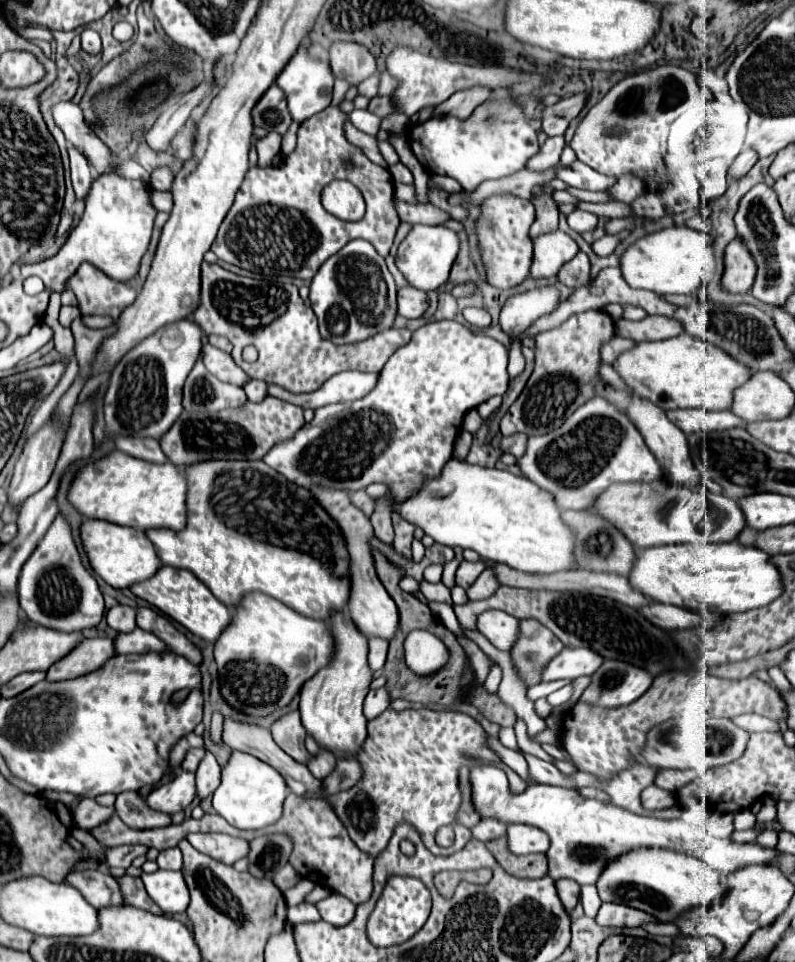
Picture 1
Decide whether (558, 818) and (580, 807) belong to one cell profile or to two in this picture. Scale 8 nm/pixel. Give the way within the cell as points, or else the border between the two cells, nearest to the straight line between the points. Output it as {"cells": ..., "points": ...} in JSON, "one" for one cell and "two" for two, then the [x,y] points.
{"cells":"one","points":[[579,809]]}

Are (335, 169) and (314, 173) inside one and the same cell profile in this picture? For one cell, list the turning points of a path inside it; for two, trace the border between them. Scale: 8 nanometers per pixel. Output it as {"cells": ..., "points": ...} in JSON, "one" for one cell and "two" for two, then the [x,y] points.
{"cells":"one","points":[[329,176]]}

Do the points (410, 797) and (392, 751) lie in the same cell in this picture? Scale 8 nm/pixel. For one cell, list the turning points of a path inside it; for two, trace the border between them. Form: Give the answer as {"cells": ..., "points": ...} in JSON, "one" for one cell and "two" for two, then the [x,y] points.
{"cells":"one","points":[[409,785]]}

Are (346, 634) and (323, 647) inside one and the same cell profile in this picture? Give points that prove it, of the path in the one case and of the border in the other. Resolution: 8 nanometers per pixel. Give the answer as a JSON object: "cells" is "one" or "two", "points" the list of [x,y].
{"cells":"two","points":[[306,683],[320,670],[328,667],[329,663],[332,663],[333,655],[336,654],[336,638],[330,630],[329,623]]}

